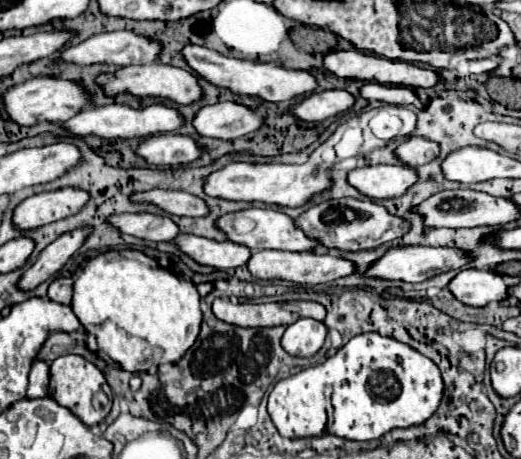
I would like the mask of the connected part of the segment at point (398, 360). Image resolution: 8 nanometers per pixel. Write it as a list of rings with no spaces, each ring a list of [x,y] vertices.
[[[362,333],[324,363],[280,379],[268,397],[268,413],[280,435],[288,439],[330,433],[368,441],[396,427],[424,423],[438,409],[442,389],[442,377],[432,359],[392,337]]]

